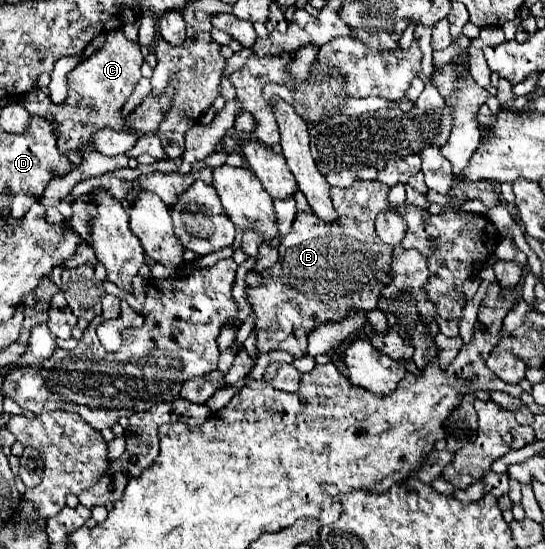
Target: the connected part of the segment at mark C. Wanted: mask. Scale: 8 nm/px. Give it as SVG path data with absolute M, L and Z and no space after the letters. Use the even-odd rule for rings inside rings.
M111 31L107 33L107 41L101 49L97 49L89 59L81 61L71 73L67 73L69 95L61 105L51 103L51 99L41 89L31 89L29 93L25 93L25 97L19 97L19 103L29 113L53 117L59 131L57 147L61 149L61 153L67 153L69 149L93 151L93 147L89 145L89 137L99 129L109 127L115 131L127 131L127 119L121 115L121 109L131 97L137 81L141 79L141 65L143 53L139 49L139 43L129 41L121 31Z

